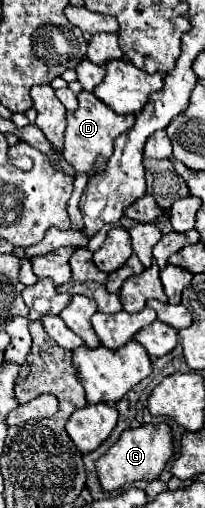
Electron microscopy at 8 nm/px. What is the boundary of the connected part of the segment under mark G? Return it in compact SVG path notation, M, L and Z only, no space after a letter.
M166 422L158 424L142 424L140 428L128 428L118 442L96 460L98 480L104 492L112 492L122 488L124 484L136 480L156 480L160 472L166 468L166 462L172 456L172 432Z

